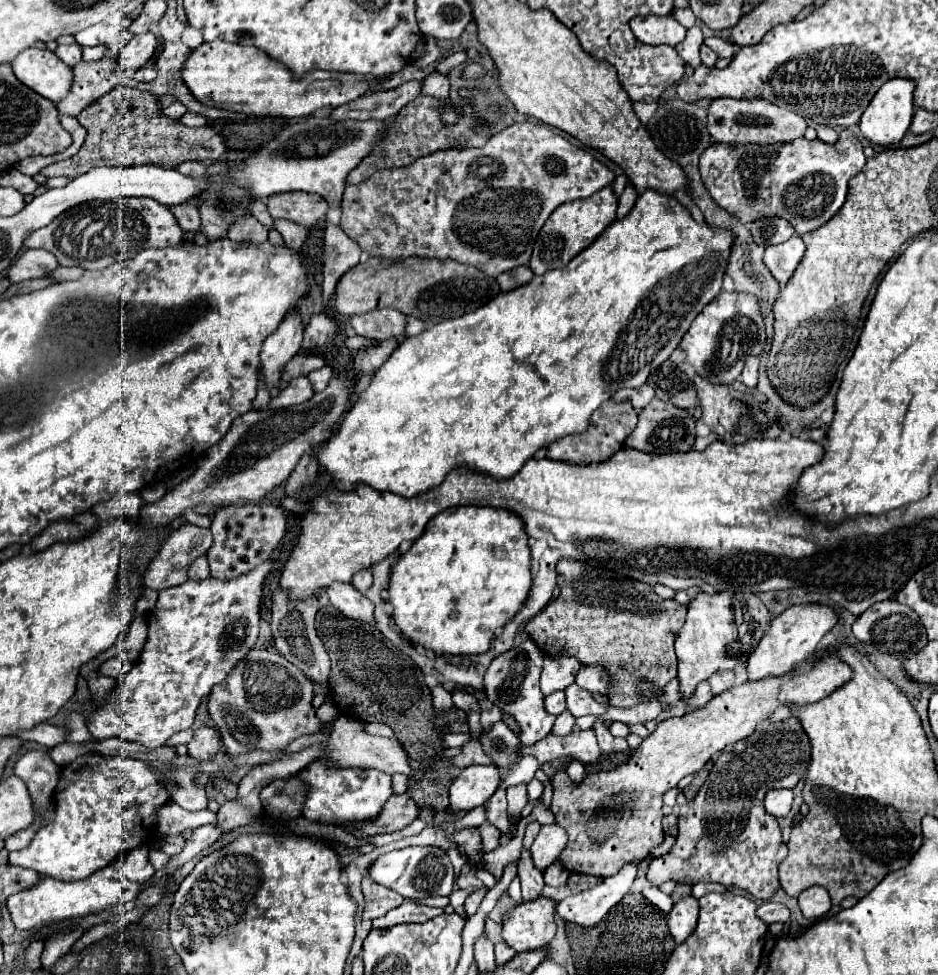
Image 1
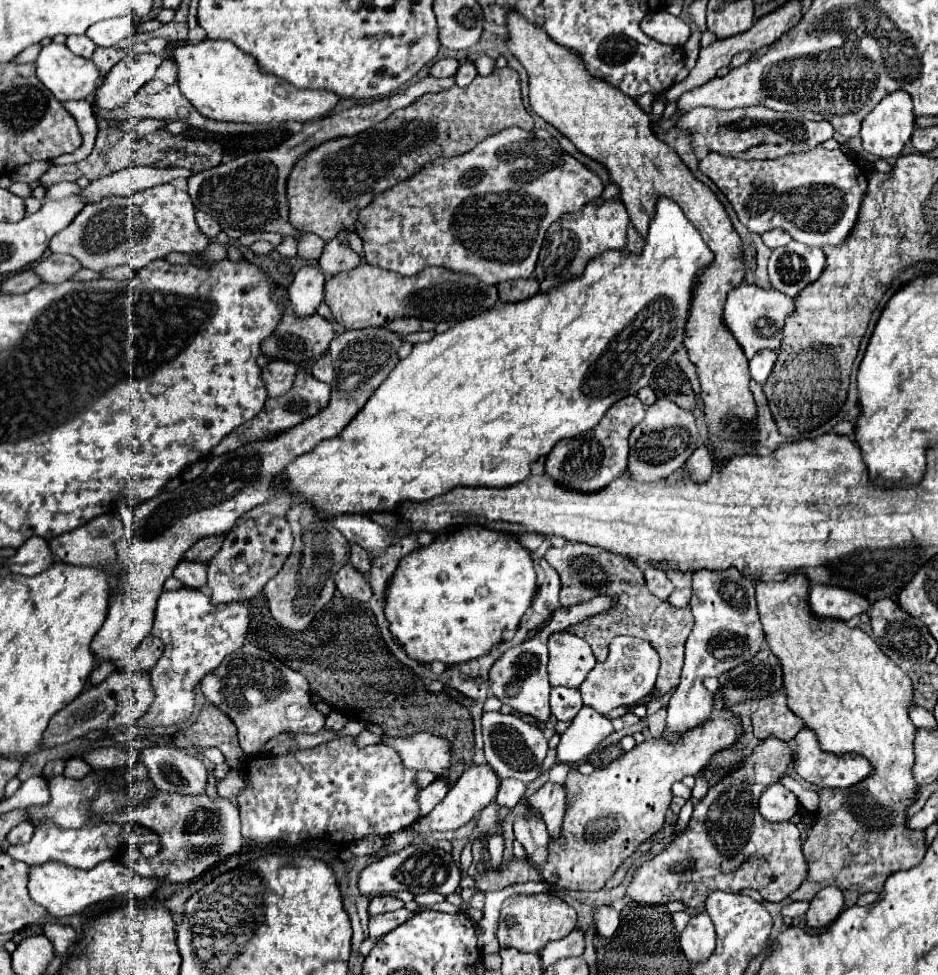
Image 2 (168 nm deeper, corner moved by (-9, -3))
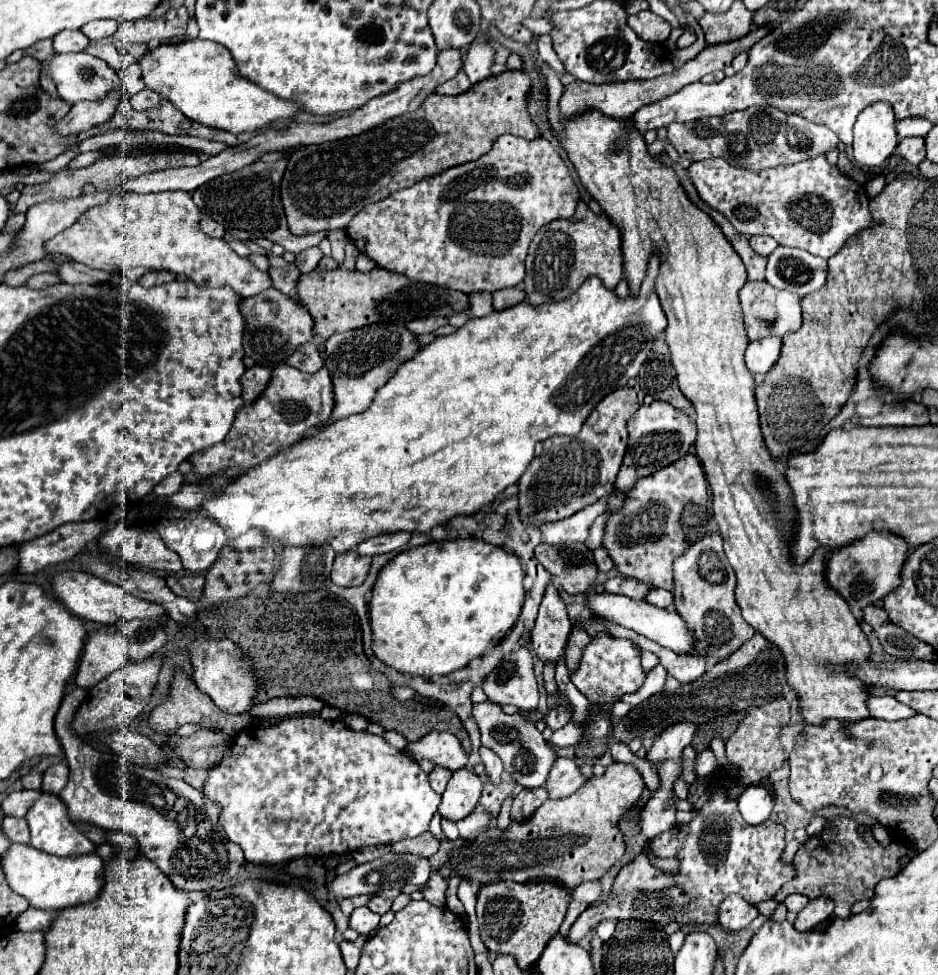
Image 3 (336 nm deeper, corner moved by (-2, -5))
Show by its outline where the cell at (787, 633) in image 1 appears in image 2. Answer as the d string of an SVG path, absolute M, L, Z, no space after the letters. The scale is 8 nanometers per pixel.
M815 586L809 594L809 610L819 620L849 622L853 616L863 614L867 608L869 602L865 598L843 588Z

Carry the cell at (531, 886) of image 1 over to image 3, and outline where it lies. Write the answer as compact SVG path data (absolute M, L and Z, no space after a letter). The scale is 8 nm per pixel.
M524 788L520 794L514 796L514 804L512 804L512 820L524 820L530 816L530 812L534 812L544 800L546 800L546 788L534 788L528 790Z

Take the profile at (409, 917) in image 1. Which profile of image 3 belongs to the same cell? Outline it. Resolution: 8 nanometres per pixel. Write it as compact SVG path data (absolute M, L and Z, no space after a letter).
M360 906L354 908L354 912L350 914L350 928L354 928L360 934L368 934L372 928L376 928L380 922L380 916L374 914L370 908Z

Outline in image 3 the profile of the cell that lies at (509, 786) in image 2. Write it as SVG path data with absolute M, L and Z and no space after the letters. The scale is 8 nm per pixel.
M480 748L480 756L482 756L482 762L484 762L484 766L486 766L486 774L488 774L488 778L494 782L494 784L498 784L500 782L500 778L502 778L502 764L500 764L500 758L490 750L490 748Z

